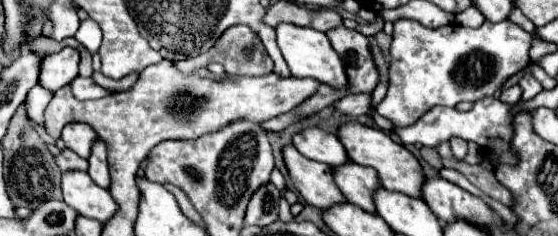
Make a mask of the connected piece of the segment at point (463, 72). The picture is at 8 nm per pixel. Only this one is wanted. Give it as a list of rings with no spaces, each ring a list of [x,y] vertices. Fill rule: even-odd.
[[[412,19],[394,21],[394,41],[390,47],[390,87],[386,97],[374,107],[390,119],[394,129],[414,125],[436,105],[454,107],[460,101],[478,101],[494,95],[506,79],[526,67],[532,35],[512,21],[490,23],[470,29],[450,23],[428,29]]]

